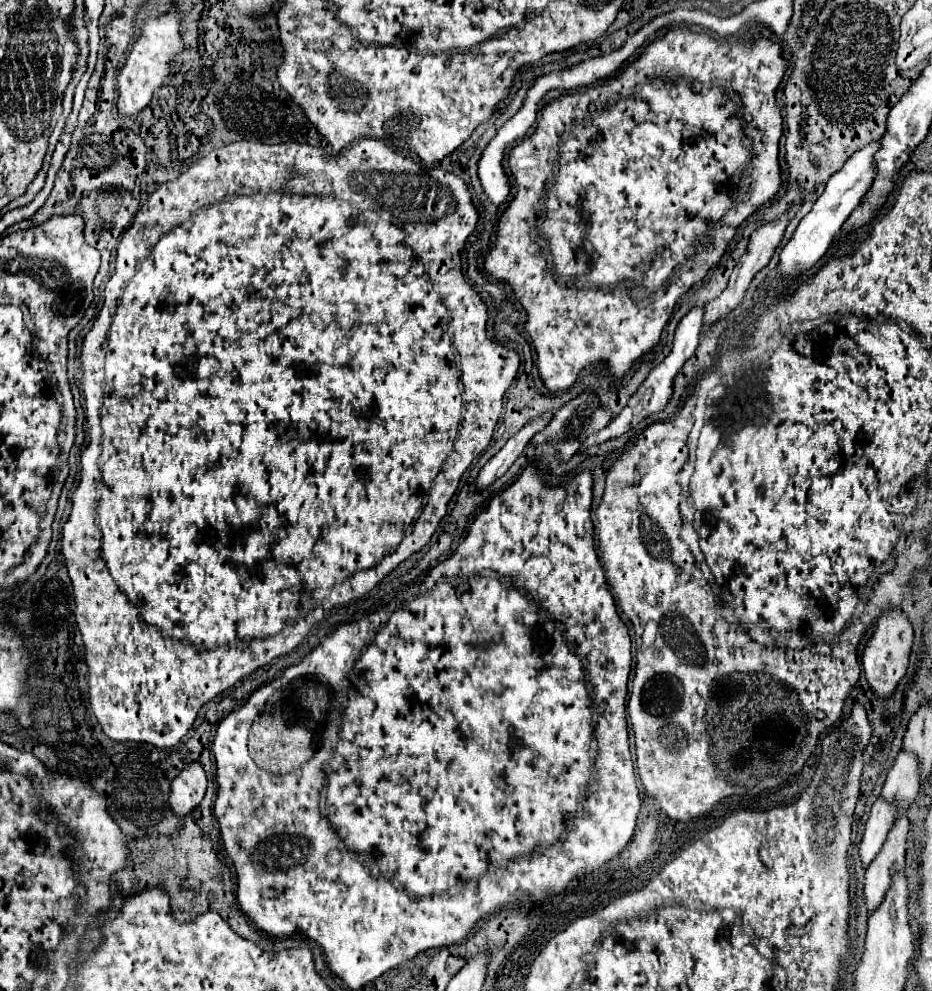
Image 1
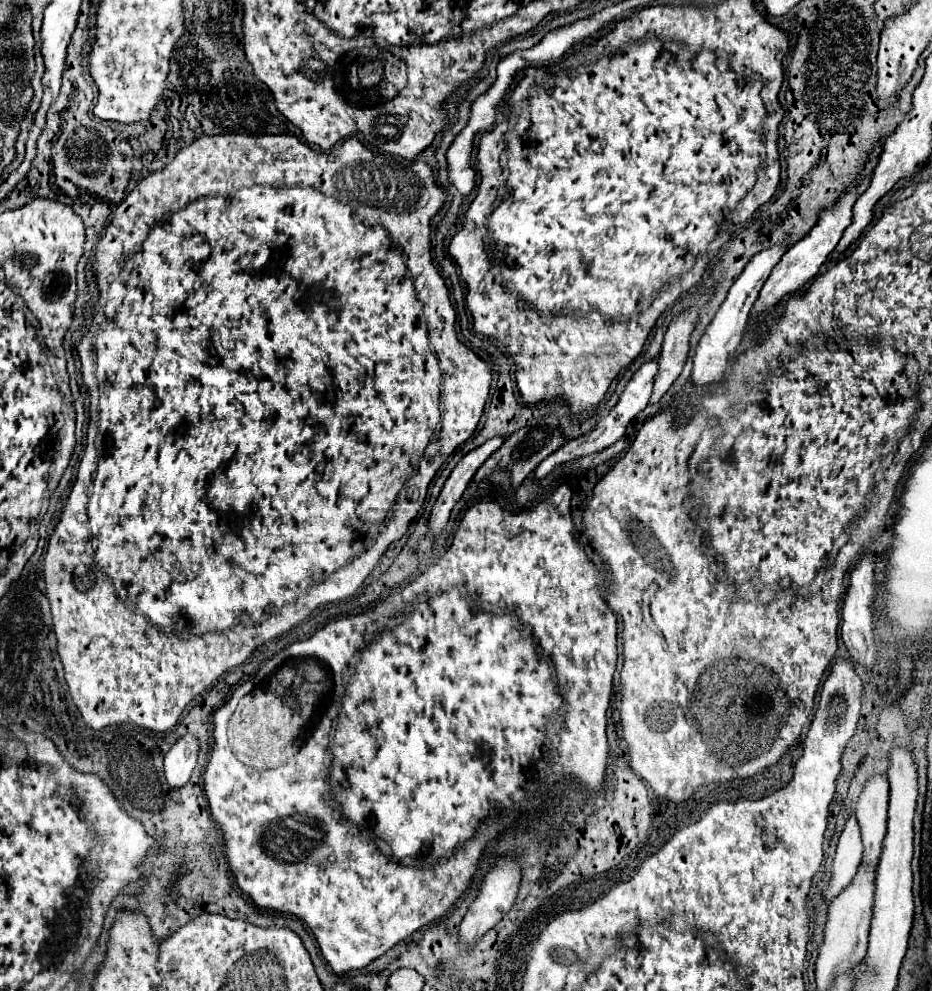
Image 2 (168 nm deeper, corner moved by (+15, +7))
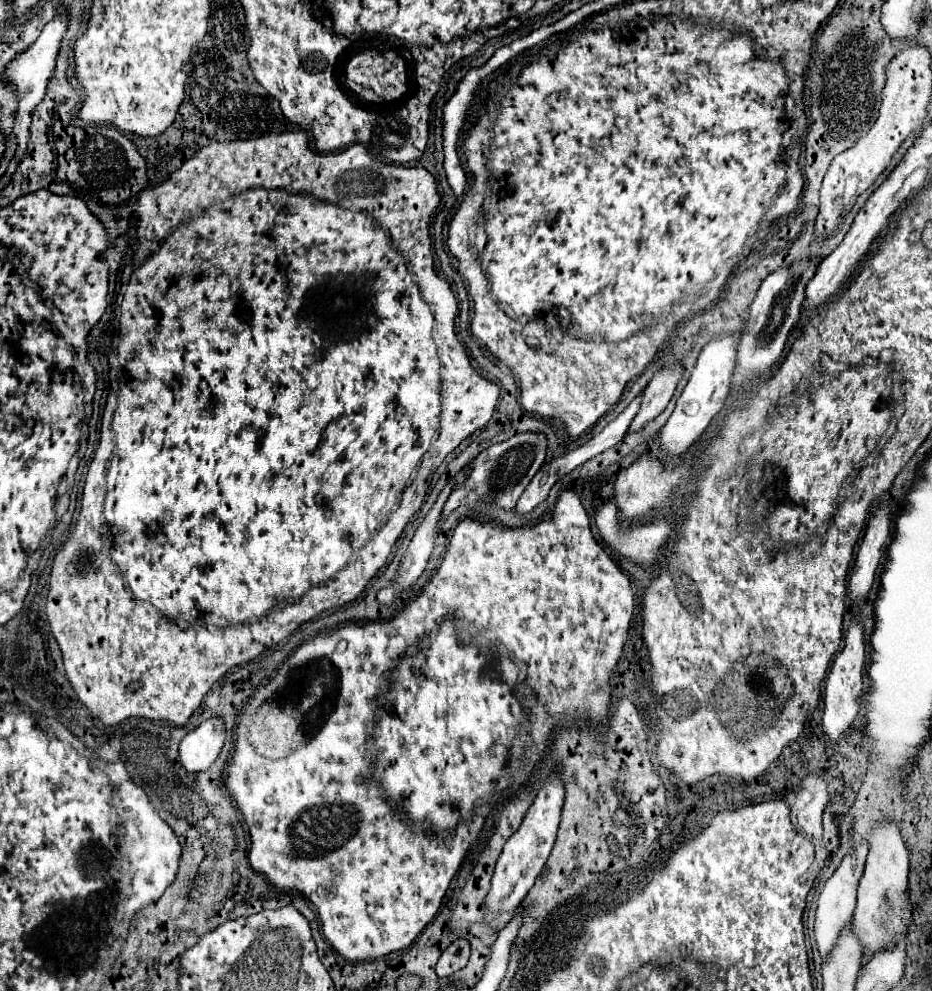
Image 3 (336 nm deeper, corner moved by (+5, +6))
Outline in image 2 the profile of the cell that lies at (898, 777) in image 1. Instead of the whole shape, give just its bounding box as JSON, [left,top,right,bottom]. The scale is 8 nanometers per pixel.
[855,776,889,868]

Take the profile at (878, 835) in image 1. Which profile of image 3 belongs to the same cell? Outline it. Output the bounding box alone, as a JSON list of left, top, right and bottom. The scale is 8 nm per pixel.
[815,843,867,957]

